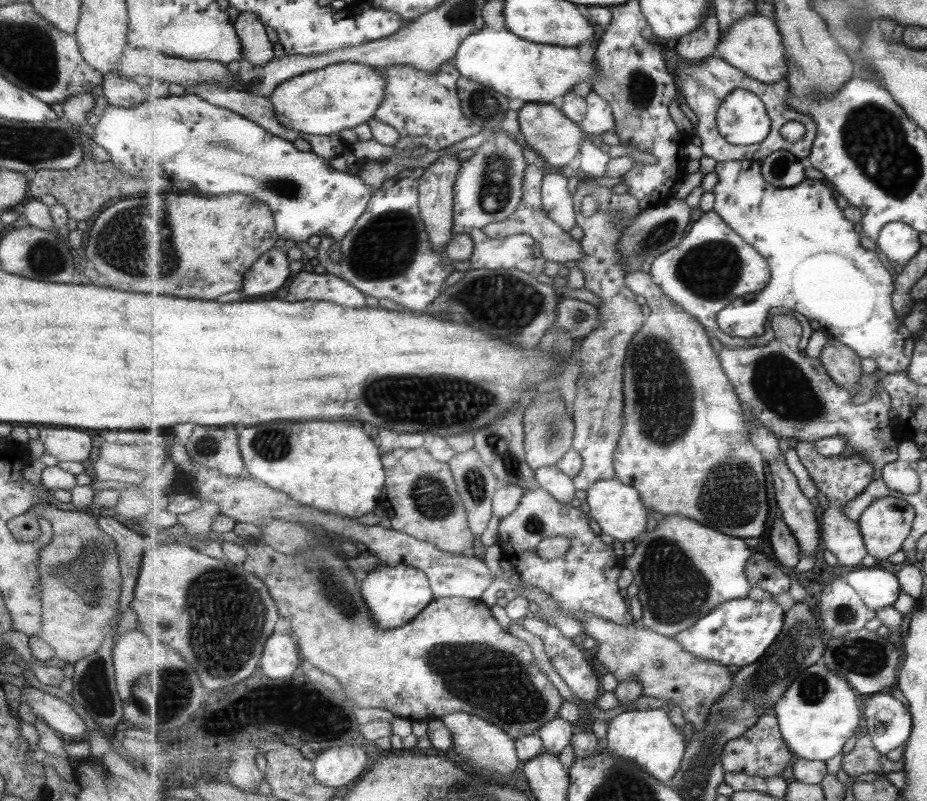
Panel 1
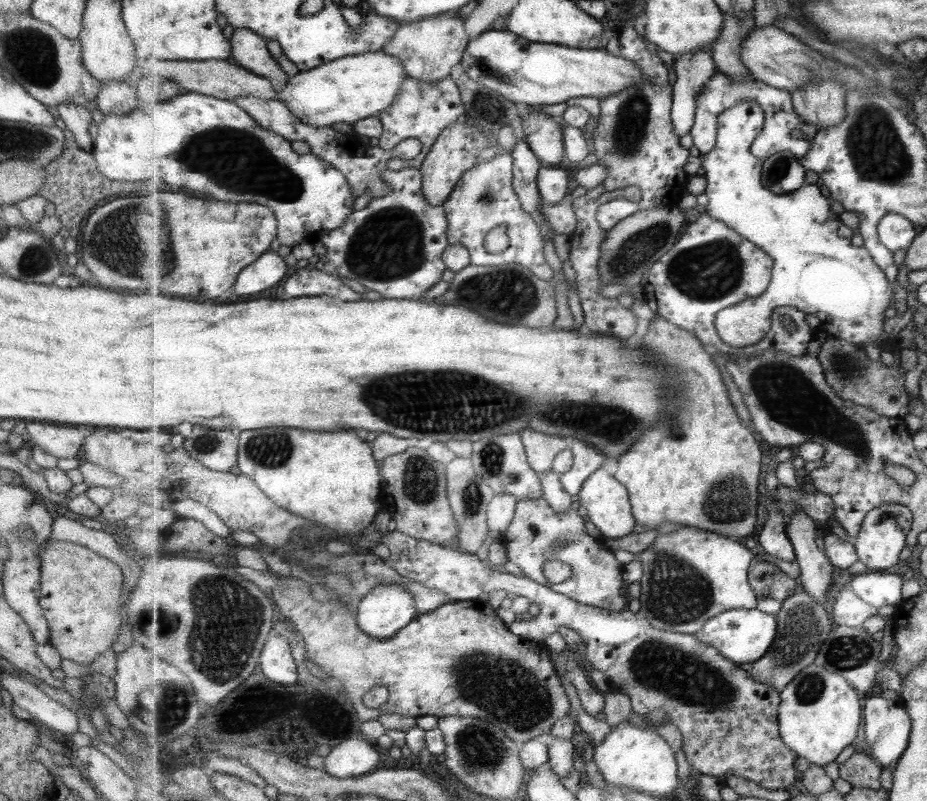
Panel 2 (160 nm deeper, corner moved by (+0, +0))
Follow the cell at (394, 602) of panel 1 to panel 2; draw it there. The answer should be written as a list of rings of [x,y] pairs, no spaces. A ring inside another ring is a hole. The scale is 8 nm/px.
[[[380,584],[356,602],[356,621],[377,640],[393,638],[416,619],[416,600],[404,584]]]

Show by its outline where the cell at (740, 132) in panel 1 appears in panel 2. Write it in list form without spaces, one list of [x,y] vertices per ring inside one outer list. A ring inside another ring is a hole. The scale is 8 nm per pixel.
[[[740,102],[720,114],[716,145],[713,150],[704,154],[702,167],[707,182],[705,193],[708,205],[703,211],[717,220],[722,220],[729,228],[741,233],[758,247],[764,248],[776,260],[771,285],[765,295],[729,306],[717,314],[716,328],[721,338],[733,347],[753,346],[769,334],[773,309],[789,306],[803,308],[802,312],[817,317],[822,323],[821,329],[832,338],[846,340],[862,347],[872,339],[878,349],[899,353],[903,347],[885,334],[887,317],[890,308],[894,306],[896,294],[893,293],[892,282],[867,248],[852,243],[856,234],[853,234],[853,228],[841,220],[840,214],[833,213],[831,198],[823,196],[823,190],[816,185],[806,184],[788,195],[779,195],[764,185],[764,160],[753,153],[753,144],[764,129],[764,124],[765,111],[758,102]]]

